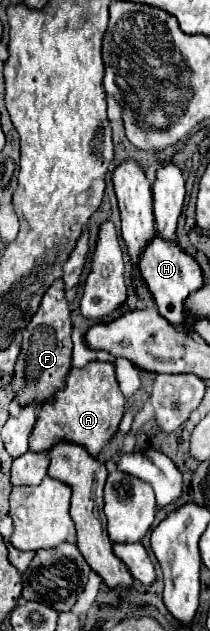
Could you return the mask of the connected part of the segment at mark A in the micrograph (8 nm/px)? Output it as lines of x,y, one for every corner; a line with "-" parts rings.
92,360
84,368
72,368
66,376
66,386
60,388
52,400
40,406
40,414
30,436
30,448
34,452
46,452
58,440
68,440
86,446
92,456
98,456
116,434
124,408
126,396
118,388
116,368
112,362

